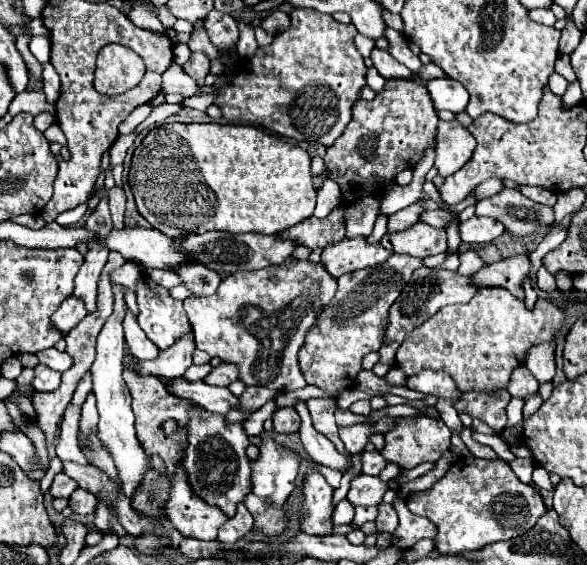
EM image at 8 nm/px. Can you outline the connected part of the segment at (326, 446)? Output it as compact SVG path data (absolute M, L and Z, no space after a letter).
M299 400L293 408L301 416L299 436L301 436L301 442L303 442L305 452L311 456L311 460L321 462L325 466L331 466L331 468L343 472L343 466L347 466L347 458L335 450L333 442L327 436L323 436L321 432L315 430L315 426L311 422L311 414L307 410L307 402Z

